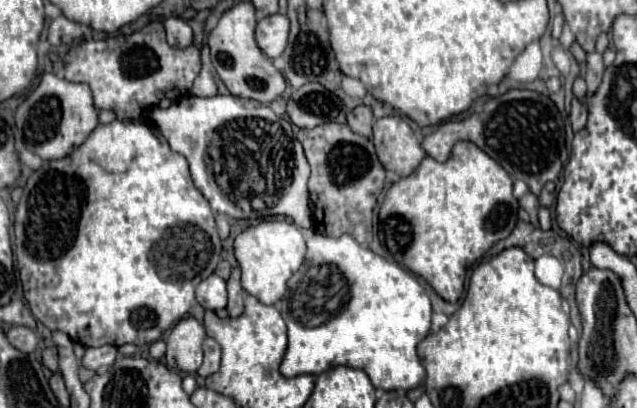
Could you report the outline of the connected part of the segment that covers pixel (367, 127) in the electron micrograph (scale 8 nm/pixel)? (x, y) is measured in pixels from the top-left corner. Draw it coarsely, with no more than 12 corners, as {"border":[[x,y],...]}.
{"border":[[368,106],[348,114],[348,126],[356,134],[372,138],[374,116]]}

